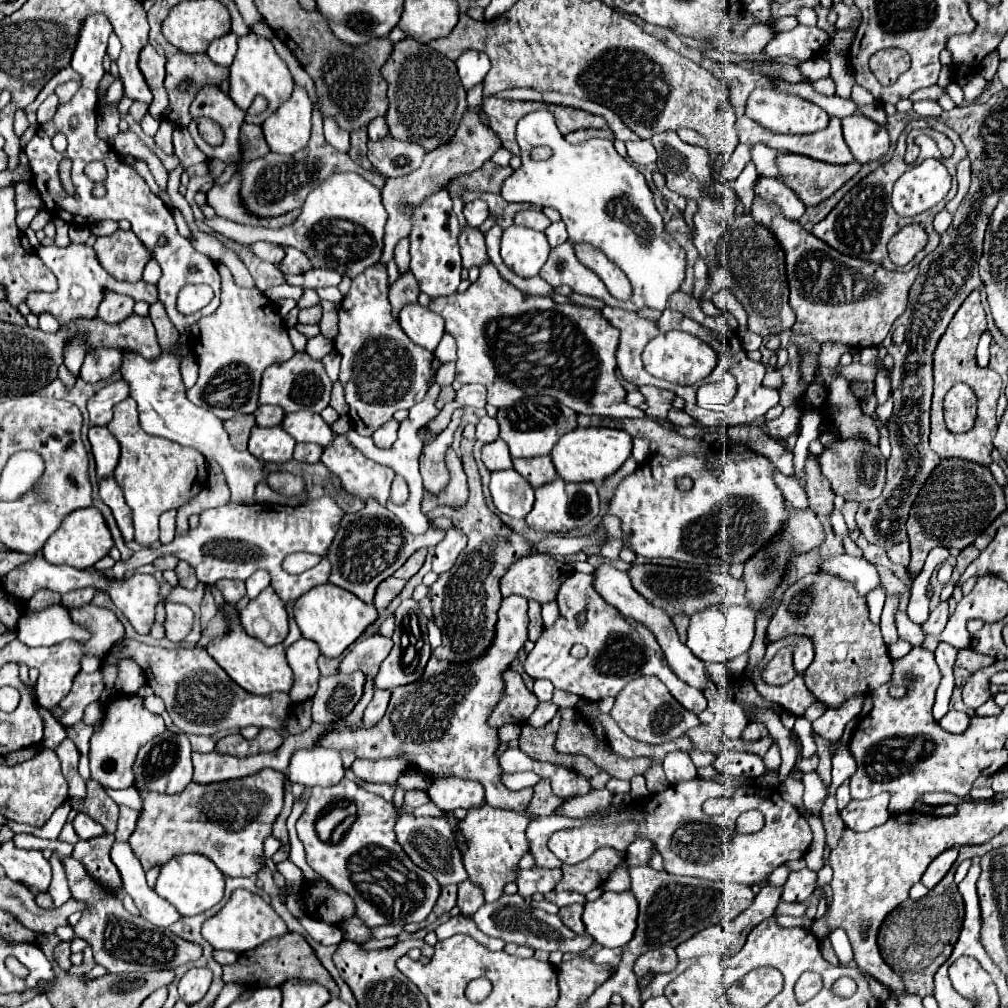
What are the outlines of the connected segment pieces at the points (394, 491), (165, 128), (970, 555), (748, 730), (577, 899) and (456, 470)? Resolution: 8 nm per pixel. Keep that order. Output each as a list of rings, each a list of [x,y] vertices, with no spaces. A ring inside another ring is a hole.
[[[397,475],[391,486],[390,499],[395,504],[403,504],[409,496],[409,489],[404,479]]]
[[[161,121],[161,127],[159,127],[157,135],[155,135],[157,145],[159,145],[167,155],[173,153],[173,143],[171,143],[171,133],[173,133],[173,129],[175,129],[175,125],[171,125],[169,121]]]
[[[969,545],[967,549],[963,549],[963,551],[959,553],[959,557],[957,557],[957,571],[963,573],[963,571],[967,569],[967,565],[969,565],[977,555],[979,555],[979,549],[975,549],[975,545]]]
[[[759,721],[749,723],[749,725],[745,727],[745,731],[743,731],[743,739],[745,739],[745,741],[757,741],[757,739],[761,739],[761,737],[765,737],[765,735],[767,735],[767,727],[765,727],[763,723],[759,723]]]
[[[551,891],[551,893],[545,895],[545,899],[551,901],[551,903],[555,903],[555,905],[559,905],[559,907],[565,907],[569,903],[581,903],[581,905],[587,903],[585,895],[583,893],[577,893],[577,891],[561,891],[561,893]]]
[[[449,449],[445,461],[447,461],[447,467],[451,471],[451,481],[439,497],[431,497],[429,493],[425,493],[425,499],[423,499],[423,512],[425,514],[435,507],[441,507],[441,505],[461,507],[467,501],[467,479],[463,473],[461,459],[455,455],[453,449]]]

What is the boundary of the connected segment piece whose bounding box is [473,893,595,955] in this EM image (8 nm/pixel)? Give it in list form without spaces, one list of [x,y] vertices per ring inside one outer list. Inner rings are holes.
[[[519,893],[515,895],[501,895],[497,901],[493,903],[485,903],[475,915],[473,921],[477,923],[477,927],[491,935],[491,937],[499,937],[507,943],[517,943],[517,945],[529,945],[533,949],[543,949],[543,951],[561,951],[561,953],[573,953],[573,955],[581,955],[585,953],[595,941],[585,933],[585,935],[577,935],[571,929],[567,929],[567,925],[563,925],[563,921],[557,915],[549,915],[541,909],[531,907]]]

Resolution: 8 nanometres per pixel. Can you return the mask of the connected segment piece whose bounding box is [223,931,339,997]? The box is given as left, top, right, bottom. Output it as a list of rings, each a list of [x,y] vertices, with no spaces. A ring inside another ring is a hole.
[[[289,931],[283,937],[273,937],[271,941],[259,945],[257,949],[245,951],[237,963],[233,965],[225,965],[223,967],[223,983],[237,983],[237,985],[245,985],[245,987],[279,987],[283,985],[287,979],[307,979],[307,981],[317,981],[323,987],[329,989],[331,997],[339,997],[339,987],[335,985],[333,977],[329,975],[329,971],[321,965],[321,961],[317,959],[315,951],[311,949],[311,945],[305,941],[303,935]]]

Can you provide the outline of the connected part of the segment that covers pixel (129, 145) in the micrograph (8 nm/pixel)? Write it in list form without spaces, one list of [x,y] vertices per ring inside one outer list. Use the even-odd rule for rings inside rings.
[[[133,131],[119,133],[119,135],[115,137],[113,147],[115,147],[115,151],[121,153],[121,155],[127,155],[127,153],[129,153],[129,155],[133,155],[133,157],[137,157],[137,159],[143,159],[143,161],[147,163],[147,167],[151,169],[151,173],[153,177],[155,177],[157,185],[159,185],[161,189],[165,189],[165,185],[167,185],[167,169],[163,167],[163,163],[159,161],[159,157],[157,157]]]

